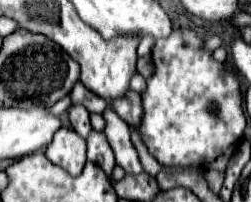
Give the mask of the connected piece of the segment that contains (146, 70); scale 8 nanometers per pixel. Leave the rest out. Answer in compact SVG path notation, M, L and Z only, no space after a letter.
M144 55L144 57L138 59L138 73L140 73L144 79L152 77L152 73L154 73L154 63L152 63L152 57L150 57L150 55Z

